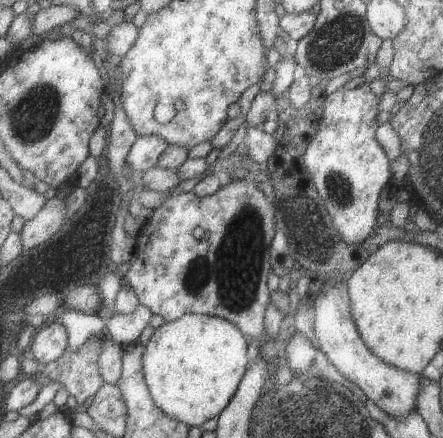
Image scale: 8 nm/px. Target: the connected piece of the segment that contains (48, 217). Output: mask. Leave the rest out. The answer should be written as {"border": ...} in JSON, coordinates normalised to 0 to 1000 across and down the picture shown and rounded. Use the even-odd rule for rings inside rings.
{"border":[[[120,450],[79,498],[59,502],[45,541],[52,573],[106,555],[133,527],[149,507],[147,461],[149,452]]]}

